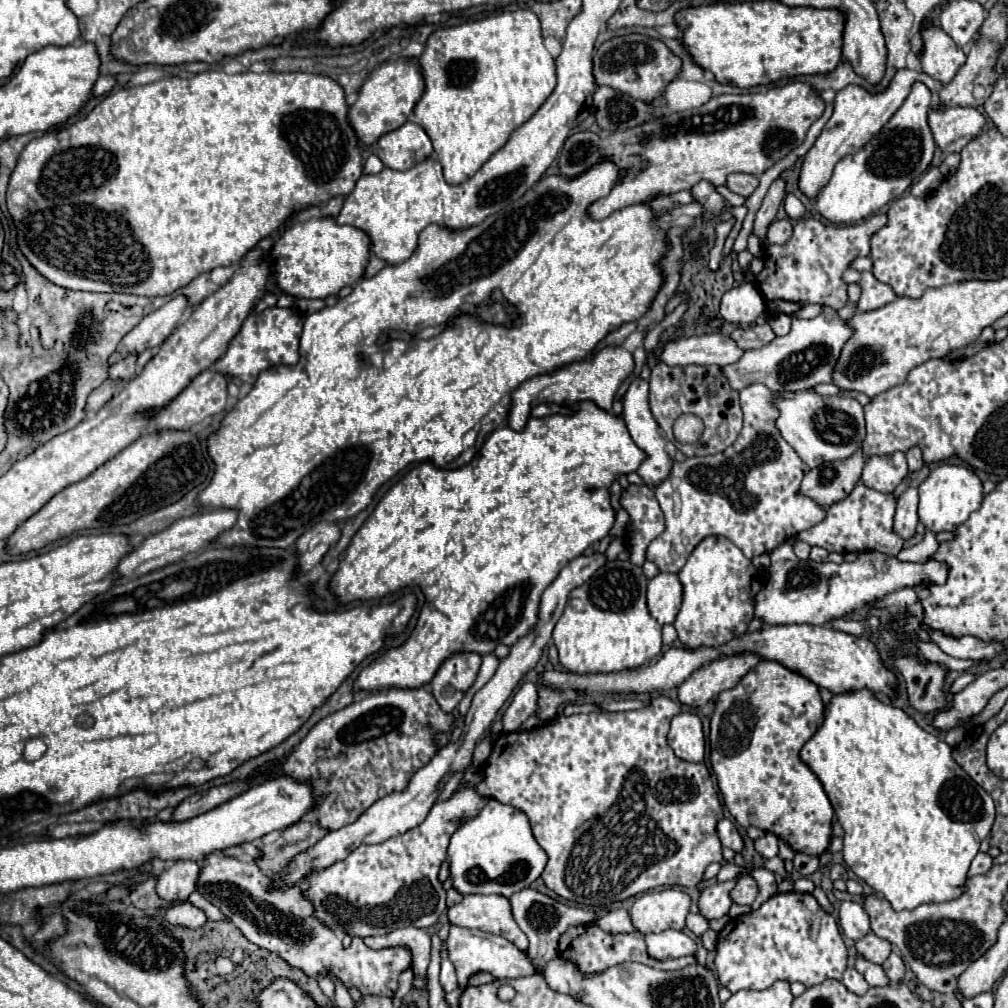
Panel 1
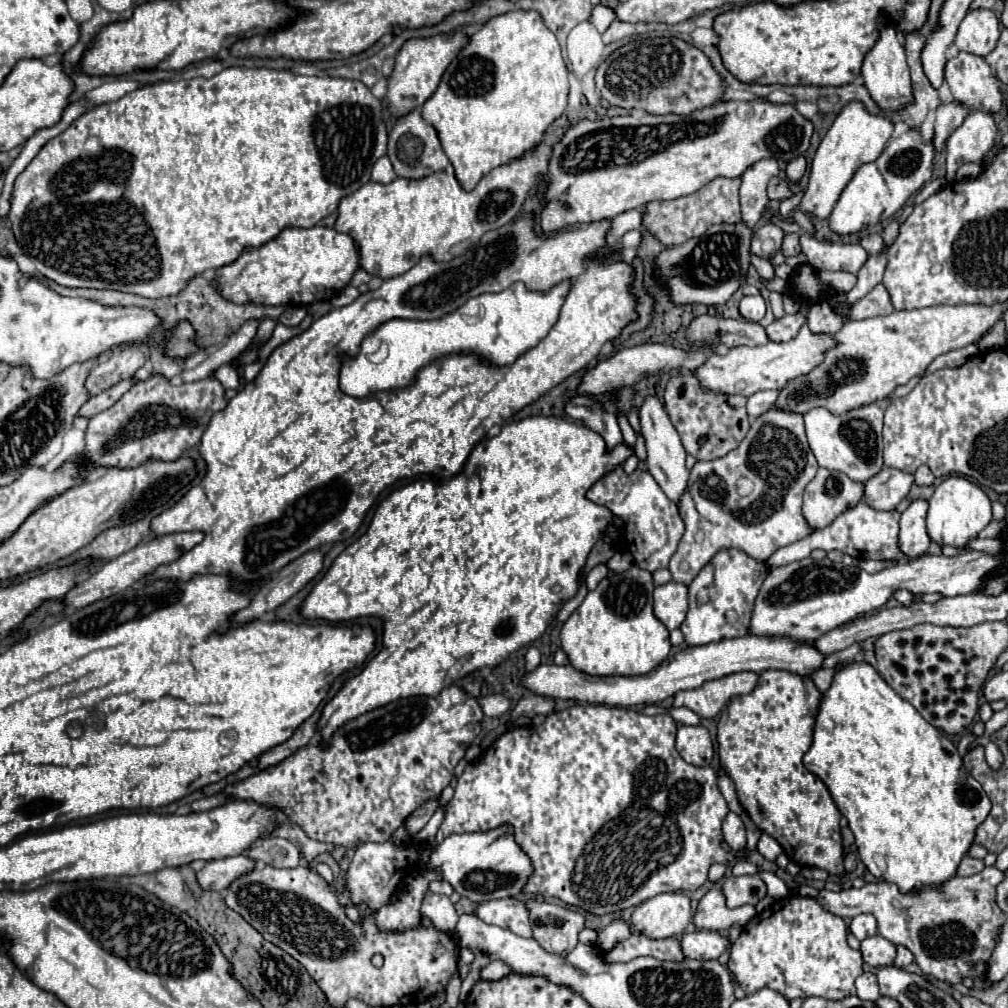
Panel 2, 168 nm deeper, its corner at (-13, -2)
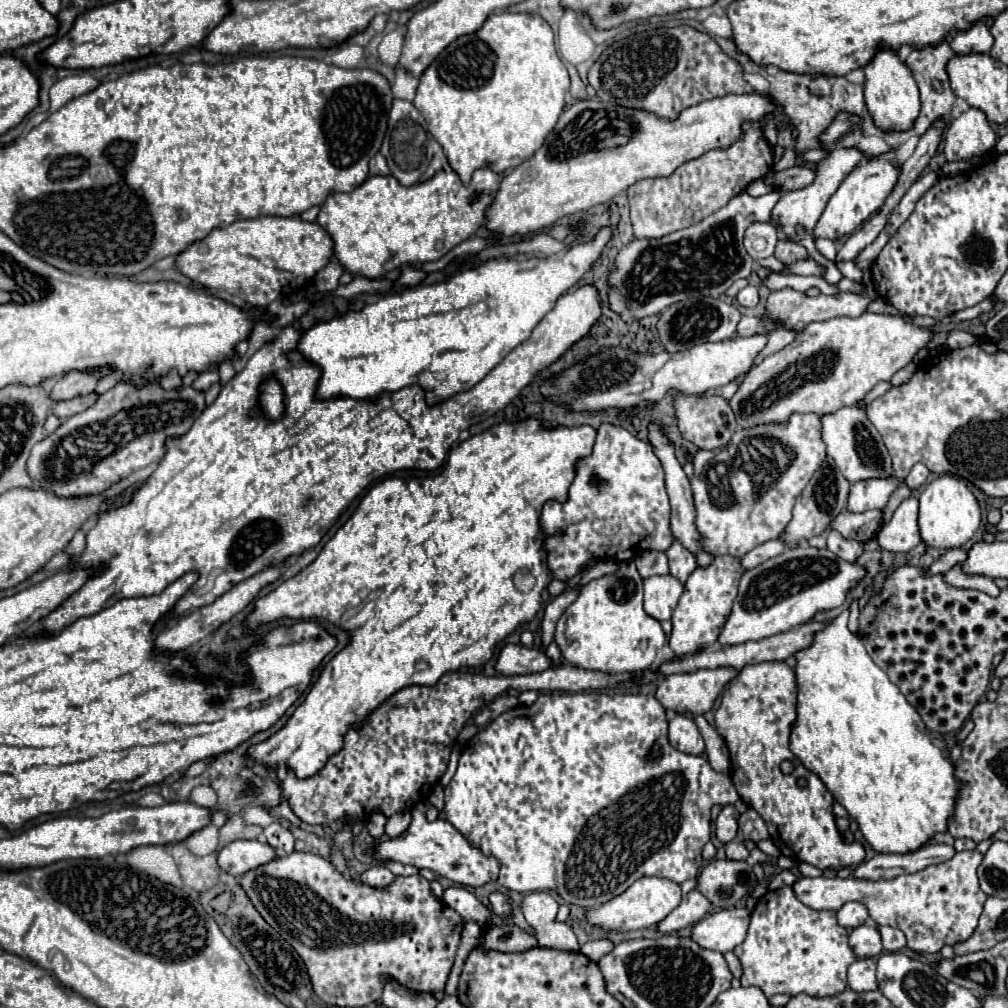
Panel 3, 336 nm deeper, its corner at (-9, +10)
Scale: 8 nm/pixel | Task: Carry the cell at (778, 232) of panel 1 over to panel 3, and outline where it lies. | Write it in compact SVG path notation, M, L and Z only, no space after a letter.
M781 237L777 241L777 247L775 247L775 257L779 261L783 261L785 265L791 265L799 259L807 259L807 249L801 245L801 243L795 243L795 241L789 241L787 237Z

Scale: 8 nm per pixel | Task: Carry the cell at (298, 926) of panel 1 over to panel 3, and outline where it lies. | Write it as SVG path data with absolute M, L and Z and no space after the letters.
M293 851L291 855L281 855L281 857L275 857L273 861L257 867L257 869L251 869L247 873L243 873L239 877L239 885L243 887L243 891L247 893L247 897L251 899L251 903L255 905L255 909L261 913L261 917L279 933L285 933L285 941L301 955L305 967L307 967L307 973L311 977L311 983L313 983L313 991L329 1005L339 1005L339 1007L365 1007L369 1003L375 1003L381 999L381 993L383 993L383 987L385 987L385 981L391 977L393 981L405 985L405 987L411 987L413 991L417 993L431 993L435 995L437 999L443 999L445 997L445 981L449 977L449 971L453 967L453 959L455 959L455 951L457 951L457 945L459 945L459 937L461 937L461 917L457 913L453 913L453 909L449 909L447 905L443 905L441 901L437 901L429 889L429 881L421 875L411 875L411 877L397 877L389 887L383 887L383 889L375 889L375 887L369 887L361 881L345 881L343 875L323 857L319 855L311 855L311 853L303 853L303 851Z

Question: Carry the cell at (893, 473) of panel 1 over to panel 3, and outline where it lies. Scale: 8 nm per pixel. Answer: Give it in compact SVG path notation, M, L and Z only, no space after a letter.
M895 475L879 477L879 479L865 479L851 485L849 493L849 511L861 513L867 509L883 509L891 497L891 493L899 487L899 479Z

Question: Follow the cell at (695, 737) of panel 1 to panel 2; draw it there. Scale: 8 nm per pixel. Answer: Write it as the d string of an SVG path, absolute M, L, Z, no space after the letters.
M681 725L677 731L677 753L691 765L707 767L713 759L713 743L705 727Z

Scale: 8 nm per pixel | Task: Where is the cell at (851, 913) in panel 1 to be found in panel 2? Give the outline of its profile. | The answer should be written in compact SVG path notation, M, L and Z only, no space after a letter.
M869 913L857 915L857 917L853 917L851 923L849 923L849 931L851 931L859 941L863 941L865 937L871 937L871 935L877 933L877 921L875 921L875 917L869 915Z

